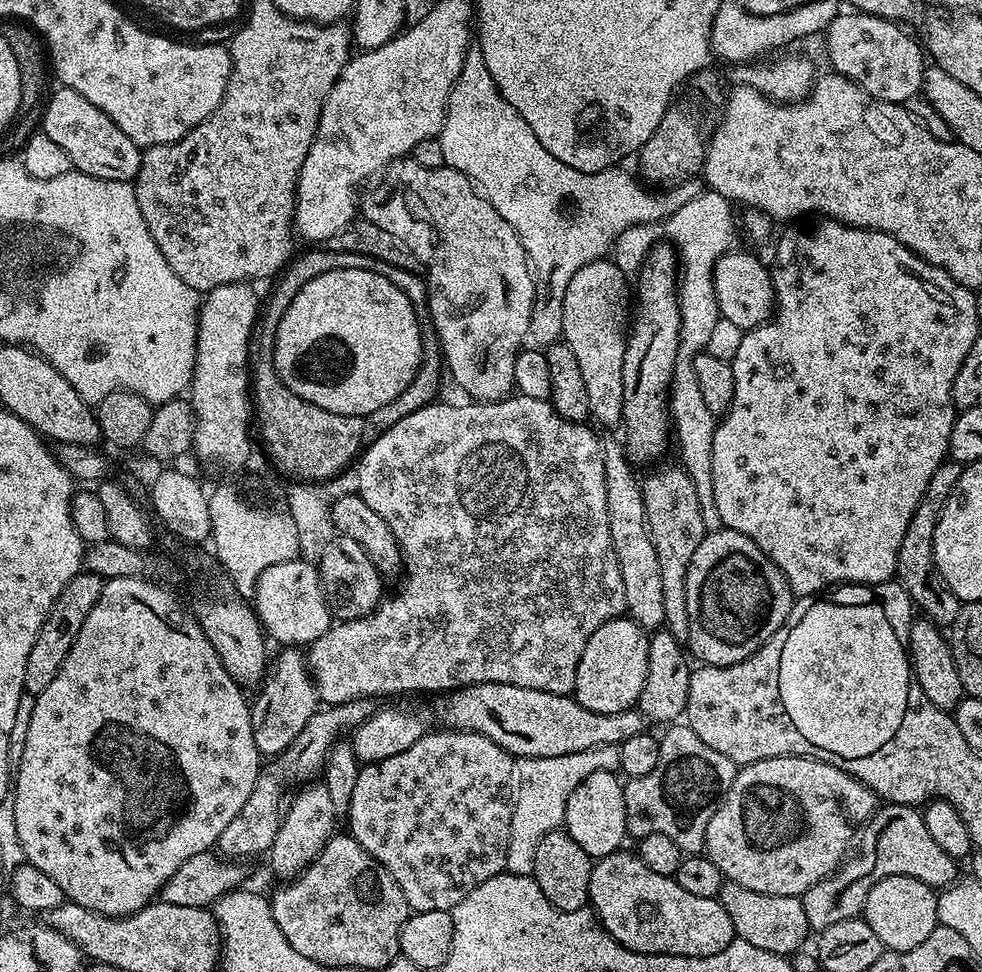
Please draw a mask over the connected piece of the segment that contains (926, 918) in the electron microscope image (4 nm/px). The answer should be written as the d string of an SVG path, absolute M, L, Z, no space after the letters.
M887 876L882 878L866 894L862 918L878 934L878 942L882 942L890 952L914 950L921 942L926 942L930 934L938 926L937 889L926 882L918 882L918 878L909 876Z

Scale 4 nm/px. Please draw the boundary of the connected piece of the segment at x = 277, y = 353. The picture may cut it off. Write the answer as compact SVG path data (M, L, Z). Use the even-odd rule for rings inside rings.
M339 268L331 273L318 274L318 278L310 278L310 282L306 286L302 286L302 290L298 290L294 302L290 302L290 310L286 310L286 314L282 314L282 322L278 324L276 337L272 343L272 371L275 372L278 379L287 388L292 388L294 394L298 394L298 398L314 403L333 414L366 417L385 405L386 402L394 402L410 386L410 382L418 374L421 362L422 334L418 326L418 318L414 318L414 306L410 306L410 298L406 298L406 294L402 294L402 290L398 290L398 286L394 286L394 282L382 278L382 274L371 272L365 268Z

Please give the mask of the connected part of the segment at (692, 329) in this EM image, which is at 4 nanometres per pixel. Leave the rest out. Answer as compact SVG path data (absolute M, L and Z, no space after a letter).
M478 46L469 47L462 70L458 74L458 82L454 82L450 90L448 109L438 139L445 165L469 176L490 202L490 206L494 206L494 210L498 210L498 214L502 214L502 218L510 222L514 234L518 234L522 242L536 281L536 301L530 314L527 339L537 349L546 350L562 337L562 302L566 298L566 286L570 286L570 278L574 278L574 274L578 274L582 266L605 259L611 253L608 251L616 239L614 259L625 274L639 273L644 259L648 257L648 251L661 237L678 246L678 260L681 264L677 287L680 346L670 389L670 428L674 433L675 443L676 440L680 443L679 463L690 482L694 482L694 490L698 493L698 506L702 506L705 533L719 532L722 525L718 518L718 506L714 506L714 430L718 420L706 407L706 401L702 398L702 386L698 386L698 378L692 364L697 354L707 349L711 333L722 318L714 294L712 274L716 259L733 247L733 205L725 200L722 194L705 190L663 223L648 224L648 216L652 216L654 192L646 188L636 188L637 177L623 172L623 167L609 166L600 172L574 170L574 166L570 166L553 149L542 146L526 118L518 114L518 110L514 110L514 106L510 106L506 98L502 98L494 78L490 78L490 70L486 70L486 58L482 58L482 50Z

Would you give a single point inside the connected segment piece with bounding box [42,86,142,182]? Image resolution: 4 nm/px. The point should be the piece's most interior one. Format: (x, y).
(96, 147)

